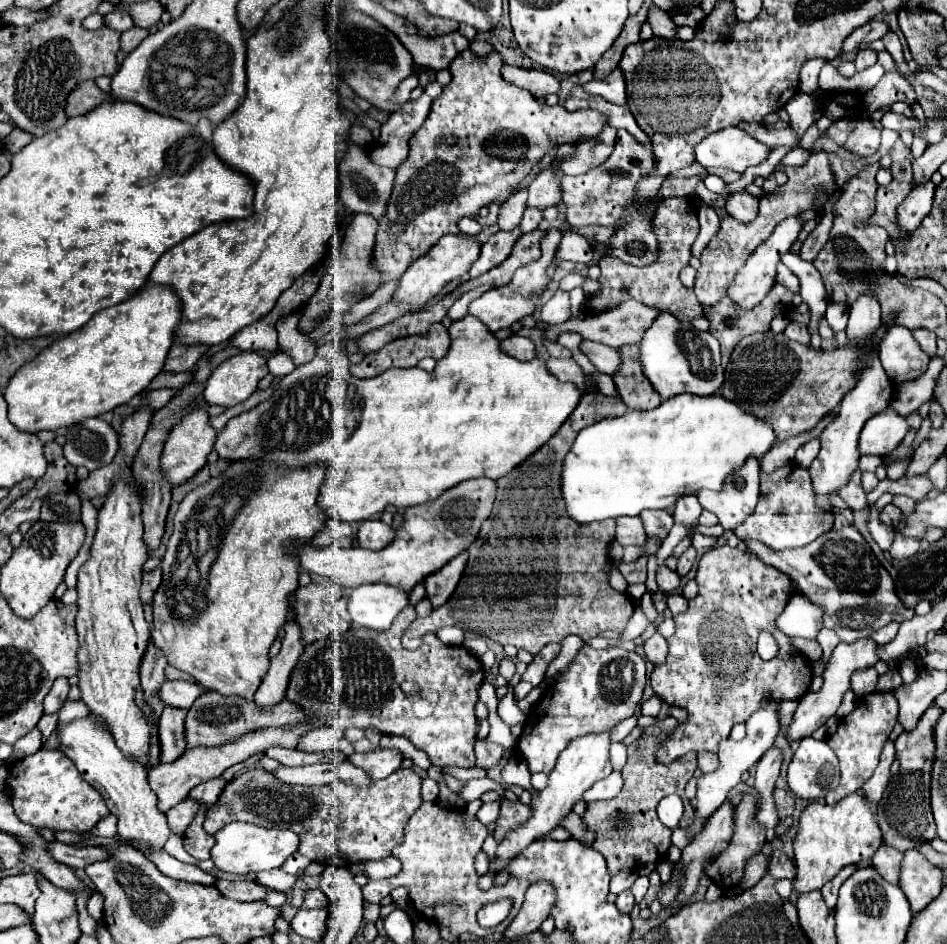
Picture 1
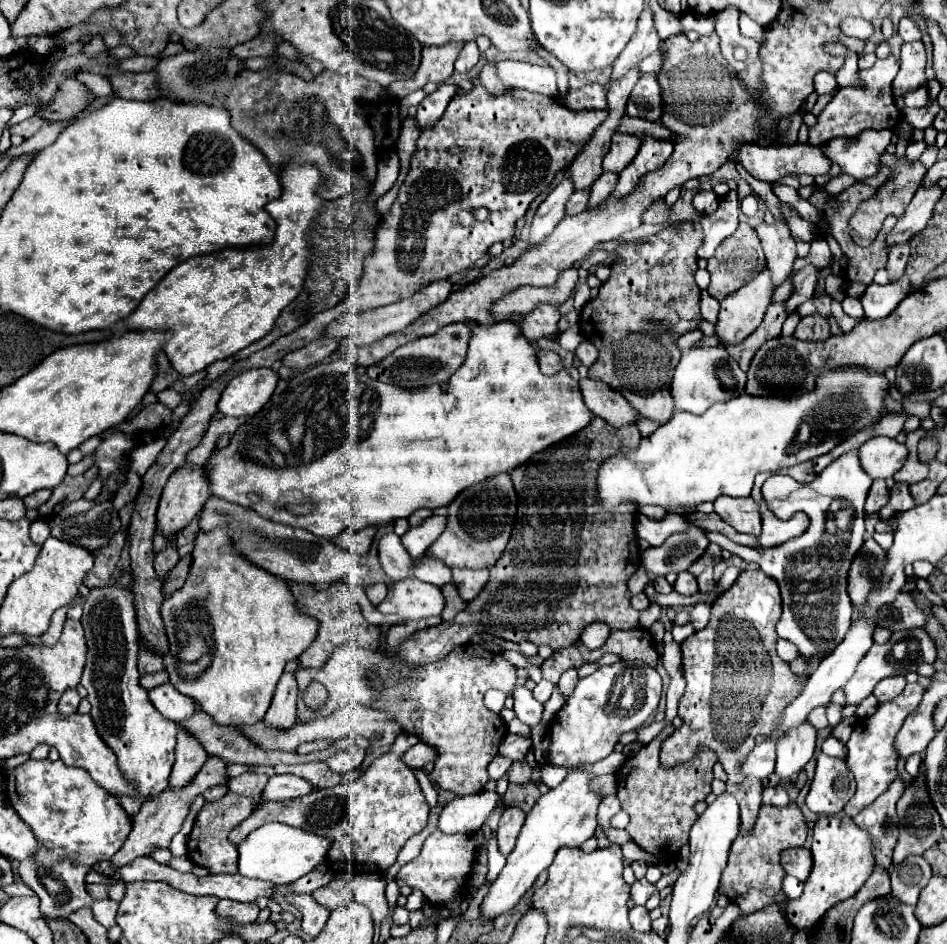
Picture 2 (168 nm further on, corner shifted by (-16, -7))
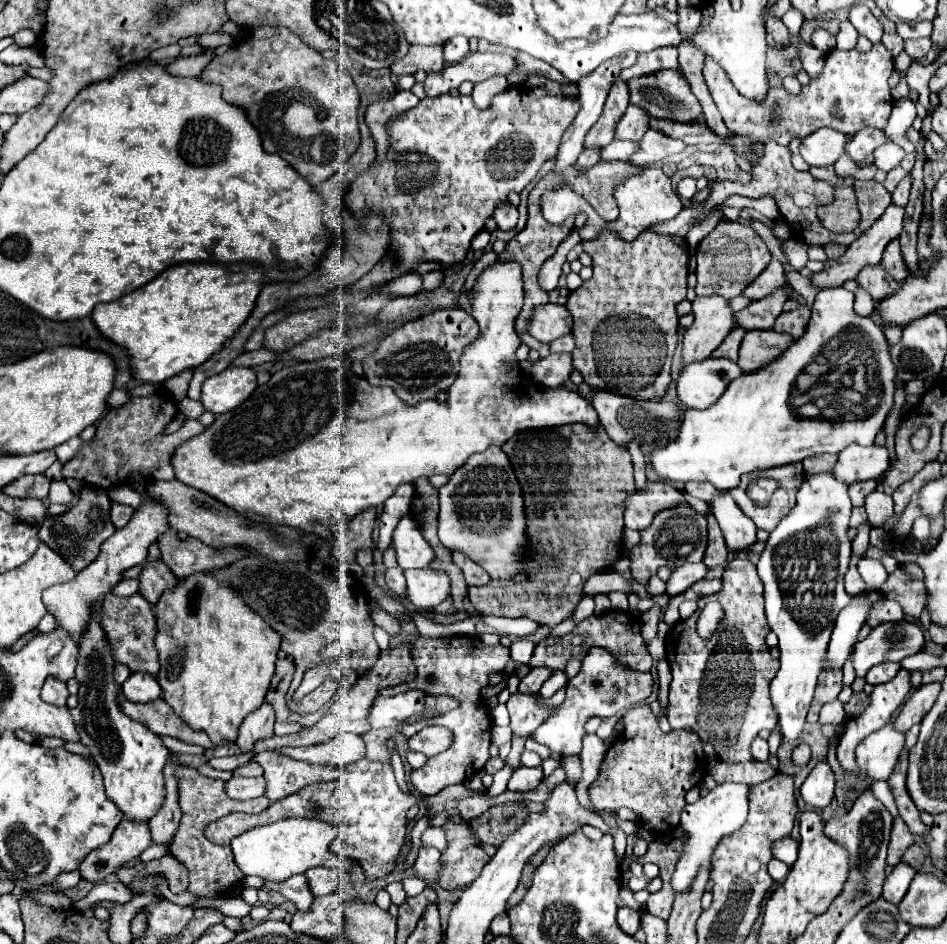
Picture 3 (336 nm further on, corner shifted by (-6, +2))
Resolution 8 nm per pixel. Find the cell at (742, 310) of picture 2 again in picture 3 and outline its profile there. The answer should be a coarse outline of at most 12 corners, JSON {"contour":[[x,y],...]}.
{"contour":[[722,296],[694,298],[682,366],[708,358],[734,328]]}

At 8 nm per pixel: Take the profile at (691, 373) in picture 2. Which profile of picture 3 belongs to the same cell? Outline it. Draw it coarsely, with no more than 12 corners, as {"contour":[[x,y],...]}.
{"contour":[[726,358],[688,364],[678,376],[684,406],[712,406],[742,368]]}

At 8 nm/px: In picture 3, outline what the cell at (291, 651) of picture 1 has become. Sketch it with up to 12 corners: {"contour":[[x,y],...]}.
{"contour":[[264,702],[242,722],[236,746],[252,752],[274,736],[274,710]]}

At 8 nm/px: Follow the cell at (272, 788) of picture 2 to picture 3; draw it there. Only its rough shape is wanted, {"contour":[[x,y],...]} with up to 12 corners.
{"contour":[[236,778],[226,782],[226,794],[234,800],[264,796],[266,780]]}

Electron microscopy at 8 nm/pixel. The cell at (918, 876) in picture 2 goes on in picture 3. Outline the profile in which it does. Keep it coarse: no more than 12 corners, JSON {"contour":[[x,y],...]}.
{"contour":[[900,864],[888,874],[882,898],[898,904],[908,892],[914,868]]}

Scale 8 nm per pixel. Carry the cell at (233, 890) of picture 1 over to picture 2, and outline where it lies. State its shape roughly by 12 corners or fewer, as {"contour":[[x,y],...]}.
{"contour":[[232,899],[218,903],[220,915],[236,923],[252,923],[258,919],[256,903],[240,903]]}

